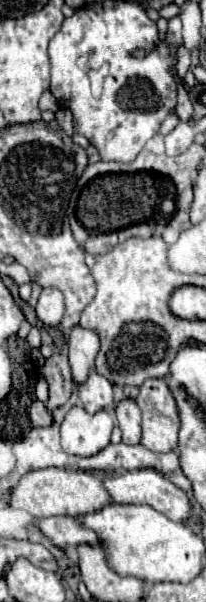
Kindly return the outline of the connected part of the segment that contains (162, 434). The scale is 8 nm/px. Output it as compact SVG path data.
M149 379L139 387L137 403L143 411L141 443L157 453L177 447L179 417L165 379Z

